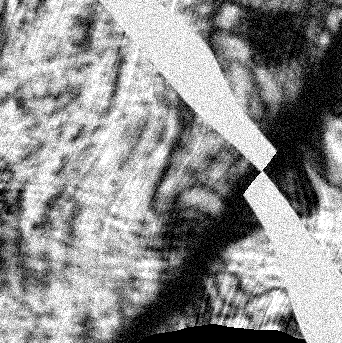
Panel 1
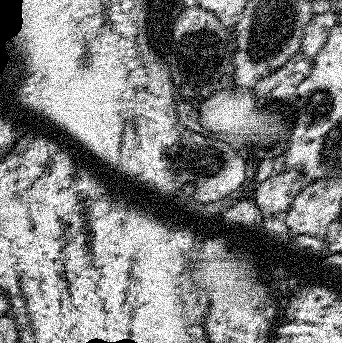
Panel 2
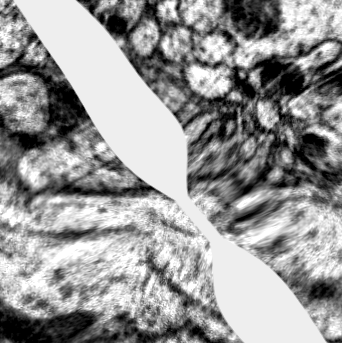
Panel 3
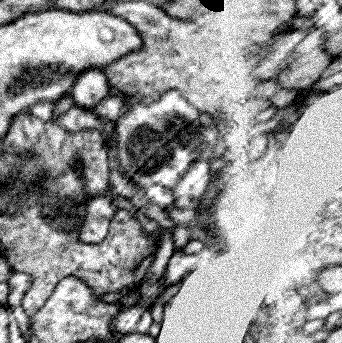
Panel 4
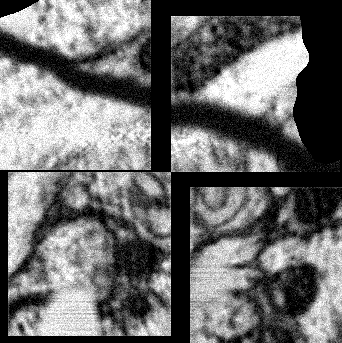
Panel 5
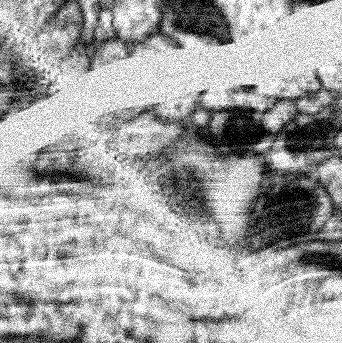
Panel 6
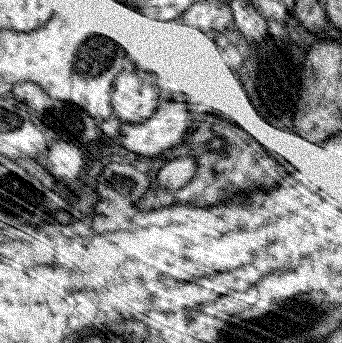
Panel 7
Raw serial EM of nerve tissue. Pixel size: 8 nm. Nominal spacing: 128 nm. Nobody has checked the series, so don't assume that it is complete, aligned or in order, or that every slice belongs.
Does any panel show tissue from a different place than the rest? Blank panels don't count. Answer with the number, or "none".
4

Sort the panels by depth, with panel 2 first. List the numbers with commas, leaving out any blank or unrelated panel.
2, 1, 6, 7, 3, 5

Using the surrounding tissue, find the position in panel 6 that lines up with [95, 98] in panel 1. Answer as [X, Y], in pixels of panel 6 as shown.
[56, 253]

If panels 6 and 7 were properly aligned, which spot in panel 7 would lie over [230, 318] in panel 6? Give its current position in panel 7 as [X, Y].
[103, 301]

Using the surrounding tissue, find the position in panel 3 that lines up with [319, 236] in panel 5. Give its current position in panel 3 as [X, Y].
[284, 51]

